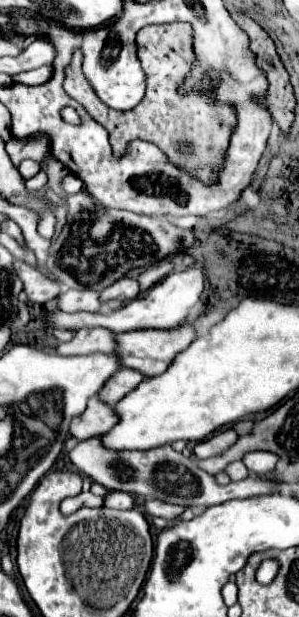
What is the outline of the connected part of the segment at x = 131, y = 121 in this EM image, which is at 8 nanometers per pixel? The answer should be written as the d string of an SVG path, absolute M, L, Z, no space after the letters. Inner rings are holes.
M169 23L169 25L151 25L137 33L139 61L143 63L145 77L149 79L143 101L131 111L113 111L97 101L93 89L89 89L83 73L83 53L76 49L72 60L65 69L65 91L77 99L91 117L95 117L107 131L113 151L117 155L125 153L129 141L145 139L153 141L163 149L163 153L183 169L191 173L199 173L205 179L205 173L213 173L213 165L217 165L227 149L229 133L233 131L235 113L227 105L215 105L209 99L191 93L181 97L177 93L181 81L185 81L189 69L193 69L193 47L191 47L191 25L189 23ZM187 143L189 153L180 152L177 146Z

